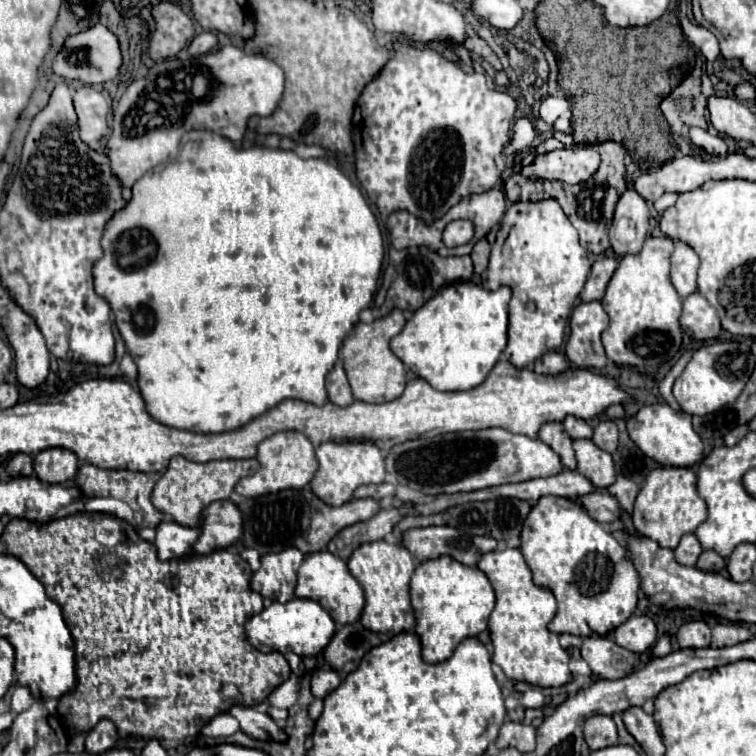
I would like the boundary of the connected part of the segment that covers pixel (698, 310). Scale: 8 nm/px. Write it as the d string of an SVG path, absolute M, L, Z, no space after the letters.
M691 293L683 299L683 313L679 323L687 335L699 341L715 339L721 331L715 307L711 307L701 293Z

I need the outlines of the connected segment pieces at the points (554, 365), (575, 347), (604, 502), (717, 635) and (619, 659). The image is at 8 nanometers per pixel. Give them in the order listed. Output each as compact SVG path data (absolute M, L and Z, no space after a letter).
M547 351L547 355L535 361L535 373L541 373L541 375L559 375L567 367L569 367L569 361L557 351Z
M579 303L571 313L571 335L565 345L567 359L577 367L601 369L607 363L601 333L609 325L609 317L601 303Z
M593 491L593 493L587 493L587 495L575 497L573 501L579 503L595 521L609 523L609 521L617 519L619 513L621 513L619 503L607 491L603 491L603 493L601 491Z
M715 625L713 627L713 637L711 637L711 647L719 649L719 647L731 647L743 641L749 641L751 633L745 627L739 625Z
M585 637L581 655L589 663L591 673L599 679L623 679L633 671L635 663L635 655L619 647L613 639Z

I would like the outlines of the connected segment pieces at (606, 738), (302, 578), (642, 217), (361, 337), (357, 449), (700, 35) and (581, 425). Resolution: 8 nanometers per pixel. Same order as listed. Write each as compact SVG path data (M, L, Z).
M593 715L585 721L585 741L591 751L611 747L617 743L617 729L611 717Z
M317 551L317 553L309 553L305 557L305 561L301 563L301 567L297 571L295 595L317 601L323 609L329 611L333 621L339 623L339 625L355 623L359 619L361 611L363 611L363 605L365 605L363 589L351 577L351 573L347 569L347 563L343 559L339 559L337 555L329 553L329 551Z
M627 189L615 209L615 219L609 229L609 241L617 255L639 253L649 231L649 209L645 199L635 191Z
M399 309L391 311L387 317L375 319L371 325L357 323L353 333L343 341L341 347L341 357L343 357L343 367L353 391L353 397L365 403L387 403L391 399L397 399L403 389L405 389L405 365L393 355L389 349L389 341L401 333L405 327L405 317Z
M321 443L315 449L319 469L311 479L313 493L327 505L343 505L353 499L353 493L361 485L377 485L385 481L385 461L381 451L373 443Z
M687 17L680 20L680 25L685 39L693 46L696 52L705 55L709 63L713 63L719 57L719 41L709 29L701 25L691 25Z
M567 417L567 419L563 421L563 425L565 425L565 431L567 431L567 435L569 435L571 439L591 439L591 435L593 435L591 425L589 425L587 421L583 421L583 419Z

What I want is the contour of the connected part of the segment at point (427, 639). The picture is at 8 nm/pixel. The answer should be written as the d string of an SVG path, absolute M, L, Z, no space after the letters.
M439 557L439 559L431 559L421 563L413 577L411 577L411 605L415 611L415 633L421 639L421 657L425 663L441 663L447 661L455 647L467 639L467 637L475 637L481 631L487 629L487 619L495 607L495 593L493 587L489 583L489 579L485 577L483 571L479 571L477 567L465 567L457 561L453 561L451 557Z

